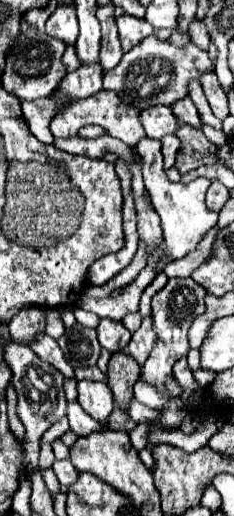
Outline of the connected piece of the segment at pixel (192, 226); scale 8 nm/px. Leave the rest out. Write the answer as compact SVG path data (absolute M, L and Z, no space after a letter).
M143 137L135 151L141 155L143 159L143 179L145 179L145 187L151 195L151 203L153 209L159 213L161 217L161 227L163 227L163 249L171 255L171 257L187 257L191 251L195 251L197 243L205 237L205 233L217 225L217 213L207 211L205 207L205 191L209 187L209 179L195 179L189 185L183 183L171 183L167 177L167 171L163 171L163 155L161 155L161 141L157 139L149 139Z

